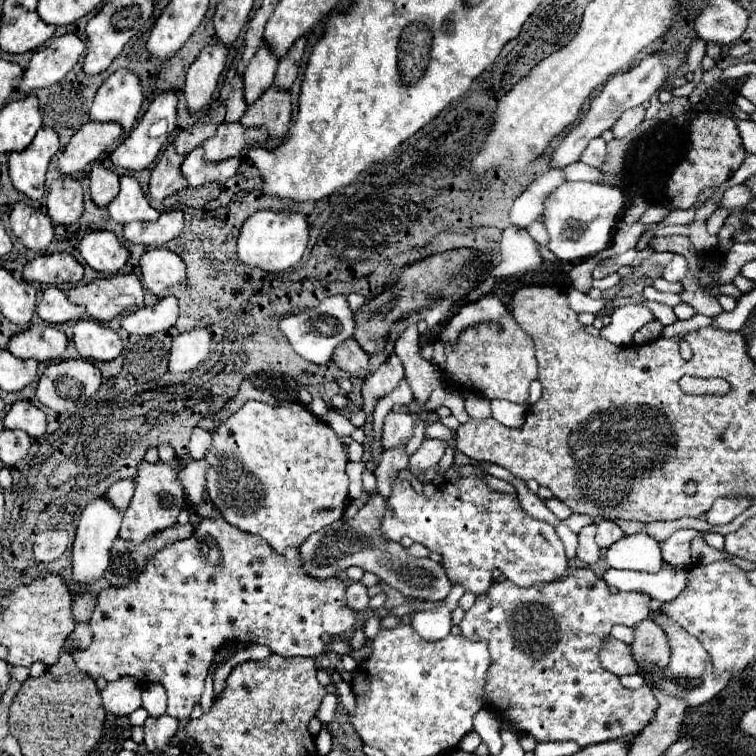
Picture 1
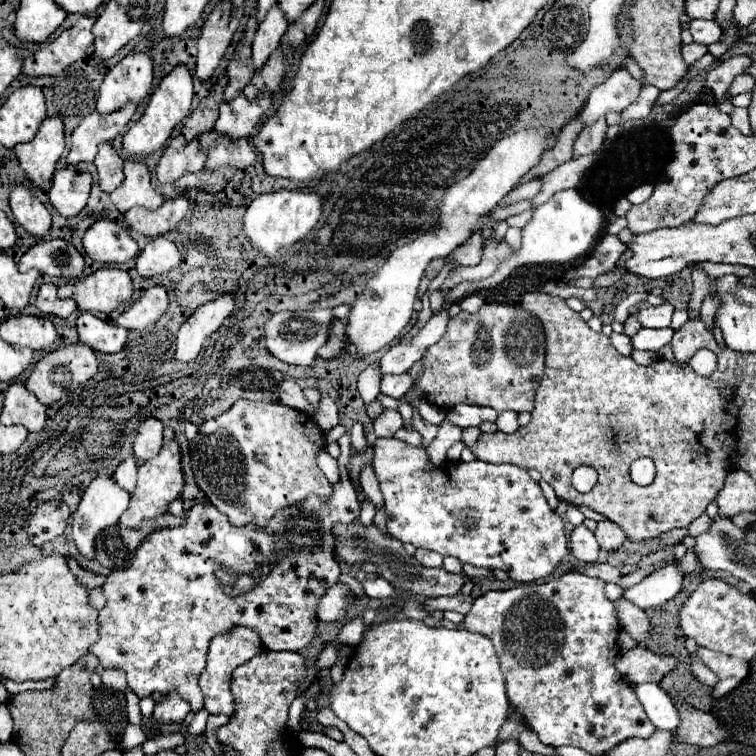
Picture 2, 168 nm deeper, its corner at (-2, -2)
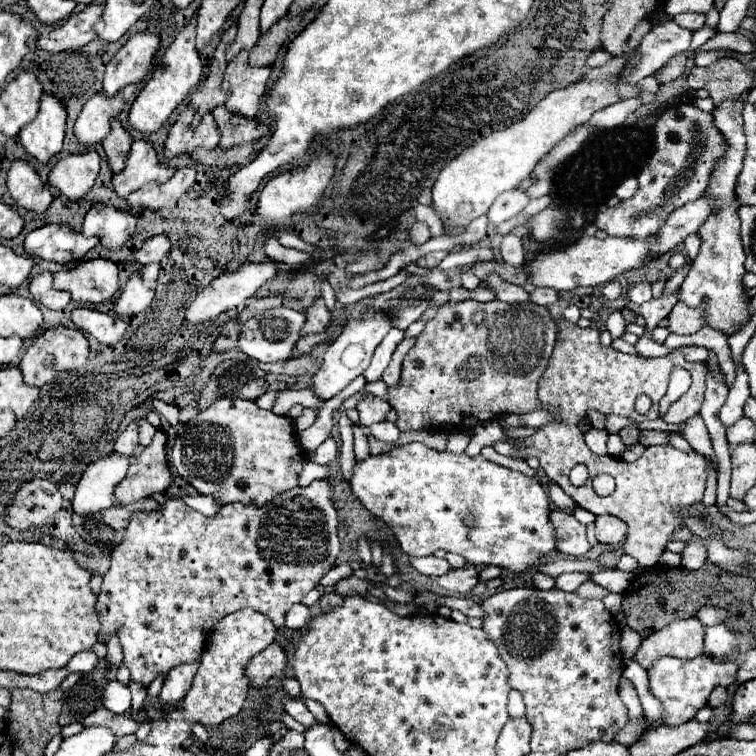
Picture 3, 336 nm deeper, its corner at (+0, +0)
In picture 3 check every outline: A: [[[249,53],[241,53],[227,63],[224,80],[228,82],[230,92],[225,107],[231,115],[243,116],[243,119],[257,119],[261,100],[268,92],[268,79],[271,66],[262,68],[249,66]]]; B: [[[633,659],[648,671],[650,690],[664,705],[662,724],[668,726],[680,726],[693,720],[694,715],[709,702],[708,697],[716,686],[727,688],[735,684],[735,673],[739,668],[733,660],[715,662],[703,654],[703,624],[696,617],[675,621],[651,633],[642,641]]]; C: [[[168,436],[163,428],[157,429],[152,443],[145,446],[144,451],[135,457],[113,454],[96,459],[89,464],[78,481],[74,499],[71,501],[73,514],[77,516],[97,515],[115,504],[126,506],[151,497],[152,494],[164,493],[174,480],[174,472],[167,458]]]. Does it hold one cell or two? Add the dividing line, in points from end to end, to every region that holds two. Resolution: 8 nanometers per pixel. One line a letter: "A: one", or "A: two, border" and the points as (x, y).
A: one
B: two, border (702, 654), (687, 659), (672, 656), (661, 657), (649, 671)
C: two, border (132, 458), (125, 476), (115, 487), (114, 495), (117, 503)

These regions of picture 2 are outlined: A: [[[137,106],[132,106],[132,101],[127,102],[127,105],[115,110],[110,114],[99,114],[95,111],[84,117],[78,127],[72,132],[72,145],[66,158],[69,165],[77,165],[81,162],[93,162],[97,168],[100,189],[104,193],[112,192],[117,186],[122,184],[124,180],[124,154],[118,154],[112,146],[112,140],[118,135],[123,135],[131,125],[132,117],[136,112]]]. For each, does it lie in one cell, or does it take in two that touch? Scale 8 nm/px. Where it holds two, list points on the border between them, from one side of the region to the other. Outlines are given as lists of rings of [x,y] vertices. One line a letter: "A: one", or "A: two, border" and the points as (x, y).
A: two, border (111, 142), (104, 141), (98, 146), (93, 161)

